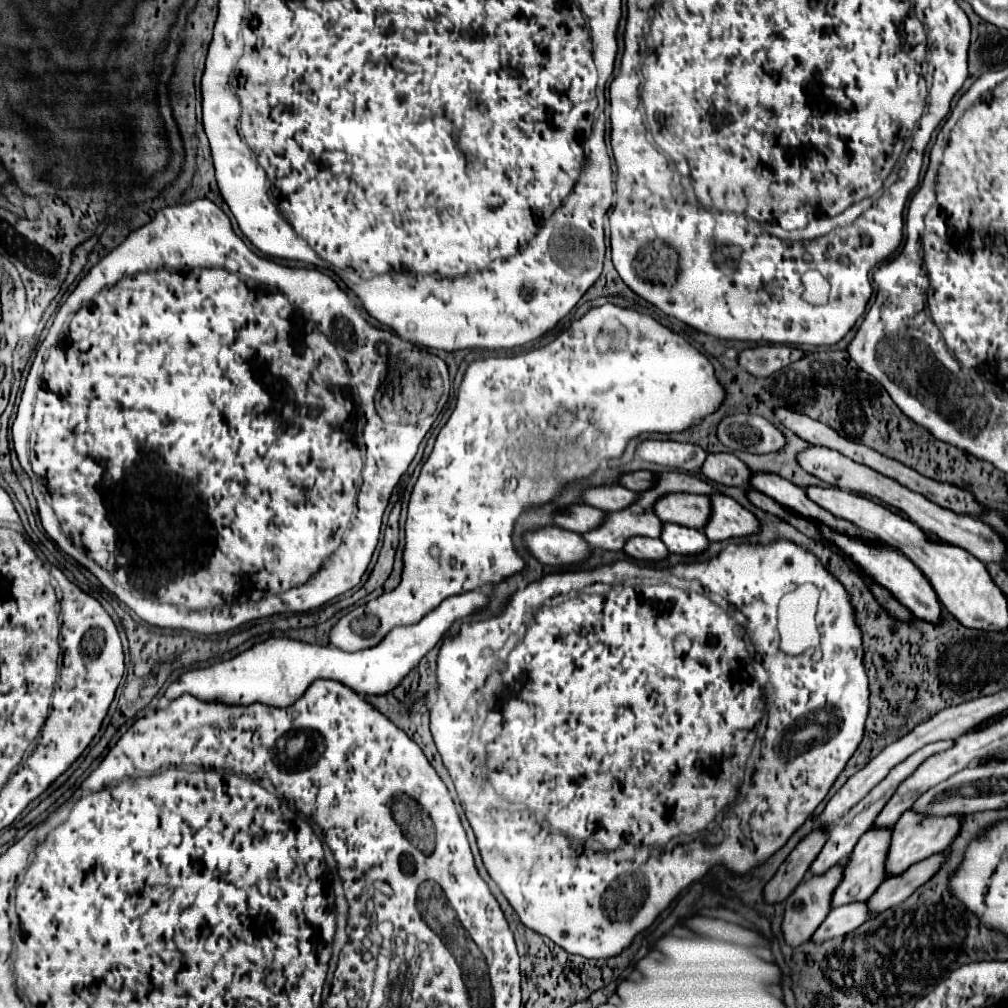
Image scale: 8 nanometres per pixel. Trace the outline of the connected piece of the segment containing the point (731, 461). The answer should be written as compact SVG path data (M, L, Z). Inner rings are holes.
M717 453L717 455L709 455L705 465L701 467L701 473L705 477L709 477L715 483L721 485L729 485L729 487L741 487L745 483L749 483L753 471L735 455L729 453Z

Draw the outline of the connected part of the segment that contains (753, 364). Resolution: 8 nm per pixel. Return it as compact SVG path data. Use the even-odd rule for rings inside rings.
M765 345L765 347L743 351L739 355L739 365L755 377L767 377L779 371L781 367L795 363L801 357L805 357L805 351L801 349L787 347L787 345Z

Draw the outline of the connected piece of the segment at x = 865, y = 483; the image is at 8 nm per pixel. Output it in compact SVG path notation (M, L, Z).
M813 445L807 451L799 453L797 461L801 463L801 467L805 471L809 471L811 475L819 477L821 481L825 481L825 483L829 483L833 487L839 487L839 489L845 489L845 491L855 491L855 493L867 493L871 497L877 497L885 505L903 511L907 515L907 519L913 521L923 531L929 531L929 533L937 535L939 541L943 541L947 545L955 545L955 547L961 547L961 549L969 551L971 555L975 555L983 563L991 563L991 561L999 563L999 561L1005 559L1003 539L989 525L985 525L985 523L981 523L981 521L977 521L977 519L973 519L969 515L959 515L959 513L955 513L951 509L945 509L945 507L929 501L927 497L923 497L919 493L909 491L907 487L899 485L897 481L893 481L889 477L883 477L881 473L877 473L877 471L865 467L865 465L857 465L851 459L845 459L839 451Z

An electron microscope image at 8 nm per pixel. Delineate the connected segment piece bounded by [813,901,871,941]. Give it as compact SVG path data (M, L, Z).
M855 901L855 903L835 907L821 923L821 927L813 933L813 939L825 941L829 937L847 935L855 931L859 925L863 925L869 917L871 917L871 909L867 907L867 901Z

